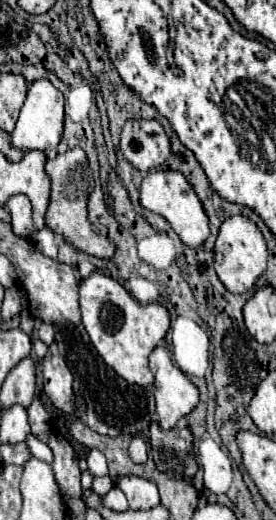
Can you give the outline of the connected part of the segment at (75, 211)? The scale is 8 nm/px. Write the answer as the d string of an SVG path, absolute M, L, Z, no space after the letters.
M81 147L65 151L63 155L57 155L53 161L47 161L45 171L51 179L51 197L49 197L49 209L45 213L45 225L53 233L67 239L67 243L71 243L77 251L101 259L111 259L115 253L115 245L111 243L111 239L99 235L87 219L87 199L95 183L93 183L91 169L87 165L85 151Z

